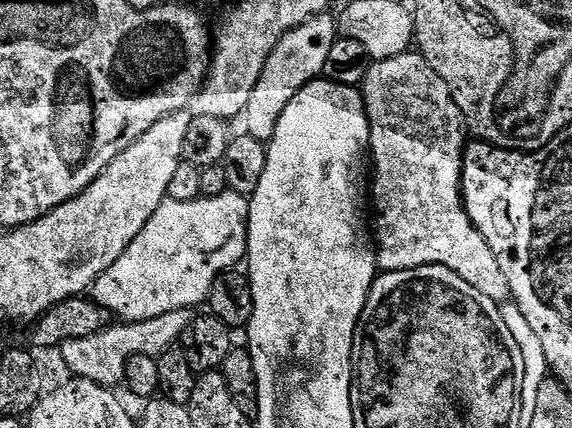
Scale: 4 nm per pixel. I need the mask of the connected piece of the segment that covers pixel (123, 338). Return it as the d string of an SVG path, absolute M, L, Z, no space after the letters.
M179 309L155 316L154 319L119 322L109 325L98 335L85 339L65 341L60 355L75 378L96 382L104 388L119 386L124 379L125 365L134 355L160 357L166 350L173 348L187 331L194 318L193 310Z

